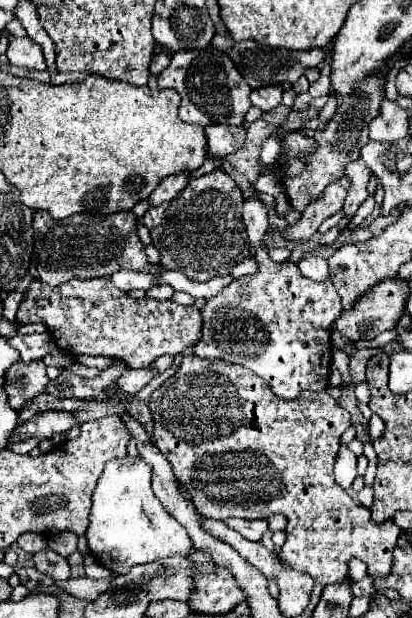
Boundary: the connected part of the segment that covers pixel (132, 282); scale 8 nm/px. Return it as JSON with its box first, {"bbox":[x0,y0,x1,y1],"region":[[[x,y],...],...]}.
{"bbox":[111,271,155,291],"region":[[[117,271],[111,275],[111,281],[121,291],[131,291],[131,289],[147,291],[155,285],[155,277],[151,279],[149,273],[141,273],[141,271]]]}

